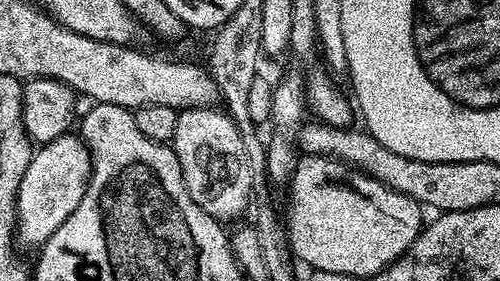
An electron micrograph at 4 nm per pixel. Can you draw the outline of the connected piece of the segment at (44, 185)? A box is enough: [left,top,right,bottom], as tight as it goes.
[16,135,92,246]

